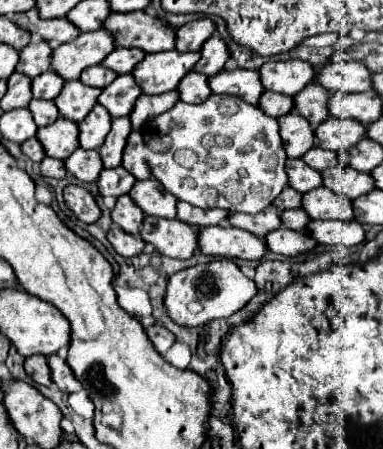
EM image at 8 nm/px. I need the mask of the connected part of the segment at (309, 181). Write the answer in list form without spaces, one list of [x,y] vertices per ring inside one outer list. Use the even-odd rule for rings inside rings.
[[[288,159],[286,171],[288,171],[288,177],[290,177],[290,187],[294,187],[300,193],[308,193],[308,191],[322,185],[320,171],[312,169],[310,165],[304,165],[302,159]]]

